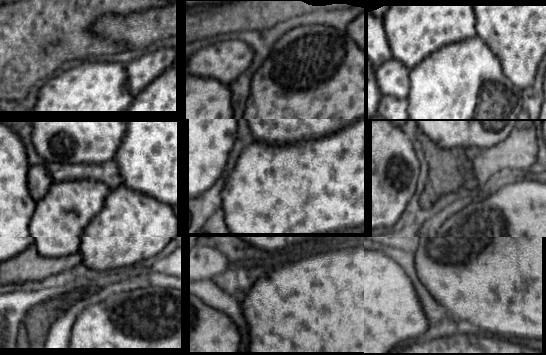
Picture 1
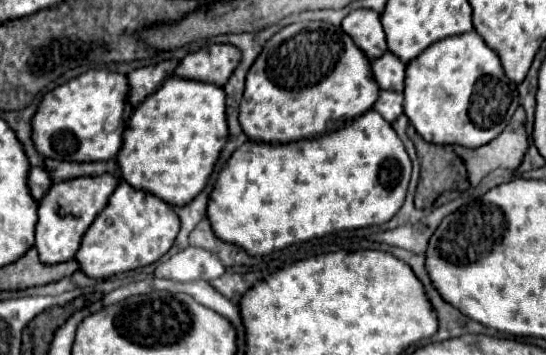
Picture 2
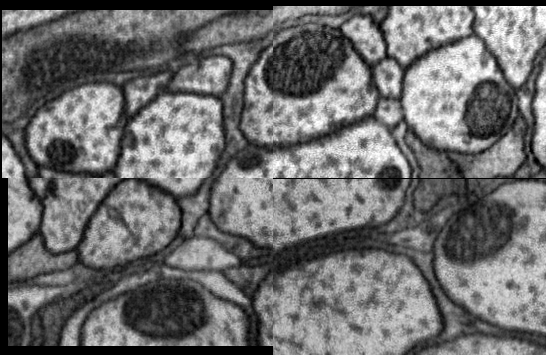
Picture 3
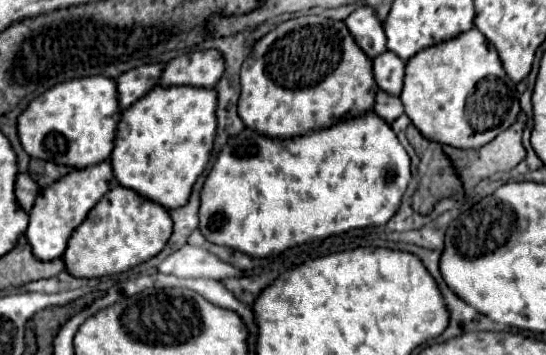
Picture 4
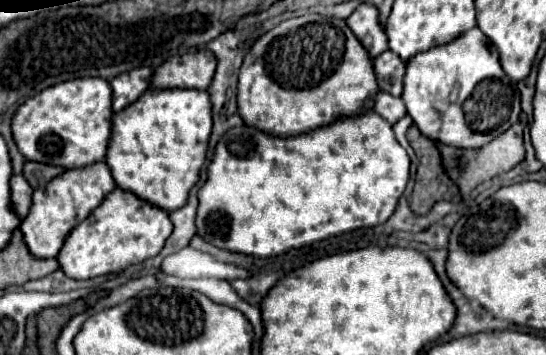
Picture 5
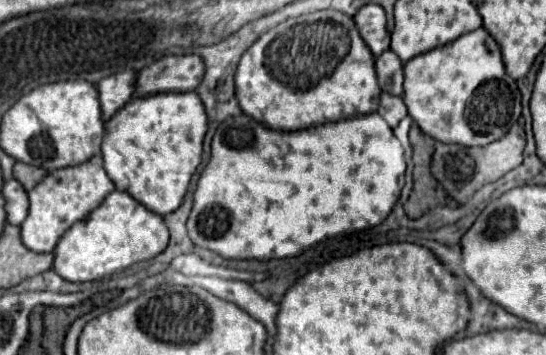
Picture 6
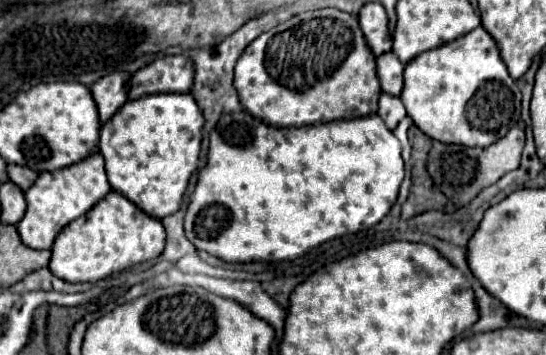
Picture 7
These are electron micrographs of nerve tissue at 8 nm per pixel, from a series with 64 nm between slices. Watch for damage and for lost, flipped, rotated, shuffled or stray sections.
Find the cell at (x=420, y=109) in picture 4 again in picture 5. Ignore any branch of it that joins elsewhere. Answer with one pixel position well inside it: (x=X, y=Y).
(x=457, y=94)

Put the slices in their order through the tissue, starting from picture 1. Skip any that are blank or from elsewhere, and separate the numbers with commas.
1, 2, 3, 4, 5, 6, 7

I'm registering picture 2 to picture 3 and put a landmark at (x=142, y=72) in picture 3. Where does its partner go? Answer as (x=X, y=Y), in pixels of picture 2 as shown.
(x=140, y=63)

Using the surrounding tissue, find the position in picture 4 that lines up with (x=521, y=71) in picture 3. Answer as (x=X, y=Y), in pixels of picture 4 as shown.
(x=521, y=65)

